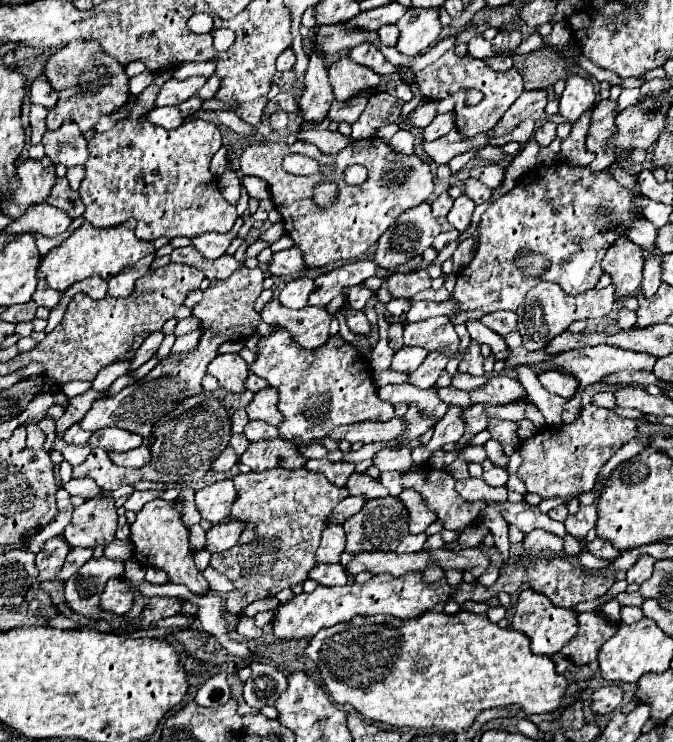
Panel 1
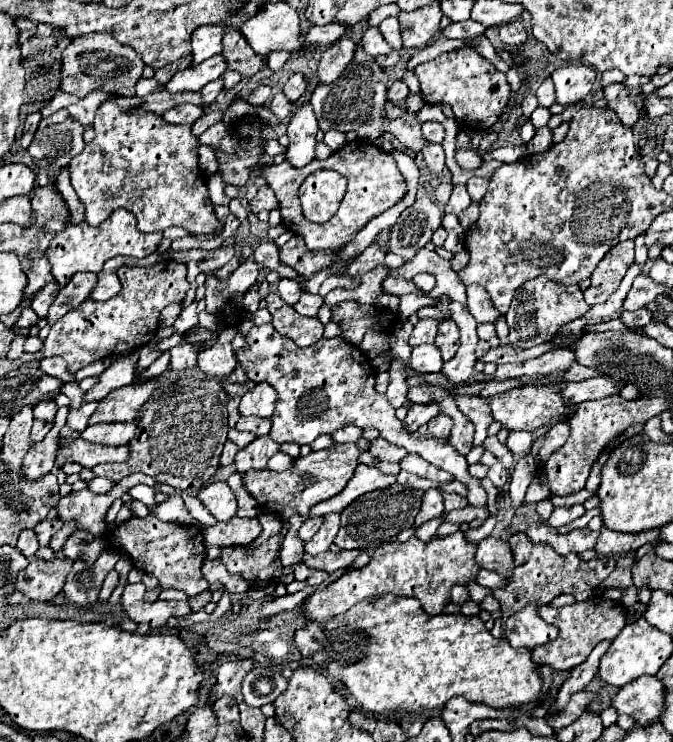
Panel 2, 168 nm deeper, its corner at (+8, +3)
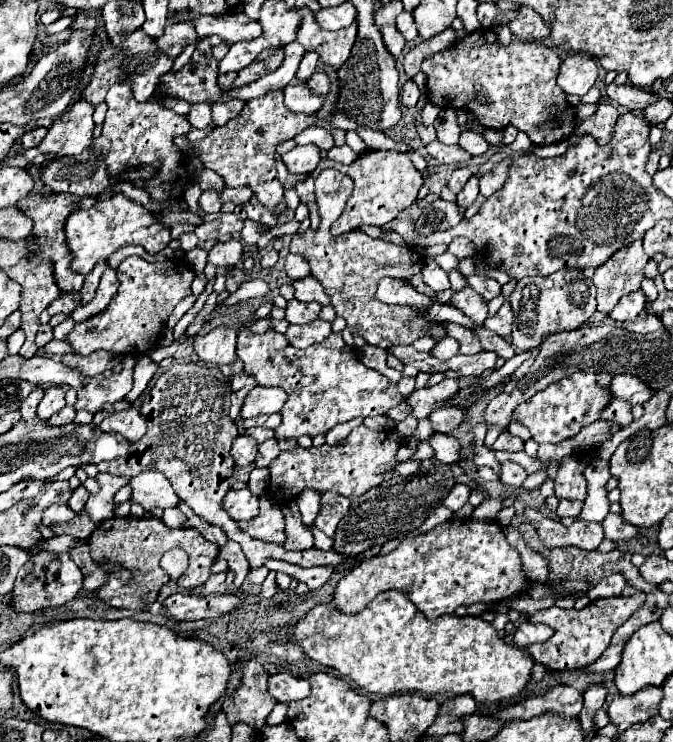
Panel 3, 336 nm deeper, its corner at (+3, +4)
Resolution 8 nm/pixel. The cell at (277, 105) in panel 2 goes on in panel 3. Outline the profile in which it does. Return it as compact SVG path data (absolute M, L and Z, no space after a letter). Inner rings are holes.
M290 84L284 88L284 96L286 96L286 106L292 112L318 112L324 104L324 96L316 96L306 84Z

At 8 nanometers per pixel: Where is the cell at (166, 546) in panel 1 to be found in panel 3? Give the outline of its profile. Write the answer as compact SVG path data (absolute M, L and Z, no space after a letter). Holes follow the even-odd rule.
M128 516L128 518L110 518L104 520L102 524L98 524L98 528L92 532L90 540L90 554L92 560L106 568L106 564L118 564L122 568L126 568L132 576L132 580L120 580L114 574L108 574L108 582L104 586L100 586L96 590L98 598L102 602L106 602L112 608L128 608L128 610L142 610L144 606L156 602L156 596L160 592L160 588L170 580L168 574L160 568L160 558L166 550L170 548L184 548L190 556L190 566L188 570L176 580L178 586L202 586L208 578L210 578L210 566L216 560L220 546L212 544L208 540L202 538L202 534L198 530L192 528L170 528L166 526L162 520L158 518L136 518L136 516Z

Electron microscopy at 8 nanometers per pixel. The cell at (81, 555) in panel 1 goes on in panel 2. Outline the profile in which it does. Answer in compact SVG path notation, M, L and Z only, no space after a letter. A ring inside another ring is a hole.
M31 559L27 569L19 573L15 587L33 601L49 601L61 591L65 577L71 571L71 565L73 565L71 559L55 561Z

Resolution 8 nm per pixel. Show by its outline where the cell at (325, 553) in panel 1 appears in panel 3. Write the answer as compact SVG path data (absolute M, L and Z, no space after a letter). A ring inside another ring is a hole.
M324 492L320 496L320 512L314 520L314 526L318 526L326 536L332 536L338 522L348 514L350 500L336 494L336 492Z

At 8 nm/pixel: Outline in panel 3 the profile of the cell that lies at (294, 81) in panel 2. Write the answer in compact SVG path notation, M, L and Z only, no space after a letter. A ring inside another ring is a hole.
M316 72L306 84L308 84L308 86L312 88L312 92L316 92L316 94L326 96L326 94L330 92L330 80L328 80L328 76L326 76L324 72Z

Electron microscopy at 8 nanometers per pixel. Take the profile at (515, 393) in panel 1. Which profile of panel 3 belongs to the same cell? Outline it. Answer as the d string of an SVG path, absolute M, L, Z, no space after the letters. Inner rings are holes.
M576 372L548 386L544 392L538 392L532 400L520 404L512 420L524 424L536 442L558 444L562 440L574 438L584 426L600 420L600 412L604 410L604 404L612 400L612 394L608 392L608 384L612 376L614 374L608 372Z

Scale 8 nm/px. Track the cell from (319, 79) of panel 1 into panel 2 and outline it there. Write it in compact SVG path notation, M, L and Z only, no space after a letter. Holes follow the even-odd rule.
M303 101L297 105L295 113L287 125L287 159L293 167L303 167L315 157L315 133L317 133L317 119L311 109L311 101Z

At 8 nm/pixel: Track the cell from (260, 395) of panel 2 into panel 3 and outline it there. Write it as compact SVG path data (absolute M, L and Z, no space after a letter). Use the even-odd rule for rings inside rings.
M256 386L248 392L248 396L244 398L244 406L240 410L242 418L254 418L260 414L272 414L272 412L280 412L280 408L286 402L286 392L282 388L262 388Z

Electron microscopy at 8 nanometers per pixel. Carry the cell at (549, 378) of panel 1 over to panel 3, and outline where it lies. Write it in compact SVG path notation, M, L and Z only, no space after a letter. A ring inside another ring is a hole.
M628 374L614 376L610 392L614 394L614 398L628 400L630 404L644 404L654 396L654 390L648 388L638 376L628 376Z

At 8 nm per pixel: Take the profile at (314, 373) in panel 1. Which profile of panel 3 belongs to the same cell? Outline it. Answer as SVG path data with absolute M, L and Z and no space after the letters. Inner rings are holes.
M244 328L238 332L236 354L244 362L244 372L252 374L260 386L280 386L288 394L280 410L282 424L276 428L276 440L326 434L332 426L354 416L386 414L404 400L394 382L358 360L356 350L344 344L342 334L330 334L320 344L312 344L312 348L296 350L278 332L252 334Z

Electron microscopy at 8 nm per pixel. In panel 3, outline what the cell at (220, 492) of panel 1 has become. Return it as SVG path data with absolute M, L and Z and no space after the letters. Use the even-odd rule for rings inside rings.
M248 488L244 490L230 490L224 498L224 508L228 510L228 514L238 520L238 522L246 522L258 516L258 496L254 496Z

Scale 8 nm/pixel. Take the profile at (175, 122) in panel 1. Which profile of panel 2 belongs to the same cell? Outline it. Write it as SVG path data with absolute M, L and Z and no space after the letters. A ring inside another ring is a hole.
M177 105L175 109L169 109L169 113L163 113L161 117L167 121L167 123L173 123L173 125L183 125L183 123L189 123L193 125L199 117L201 117L203 109L201 107L191 107L191 105Z

